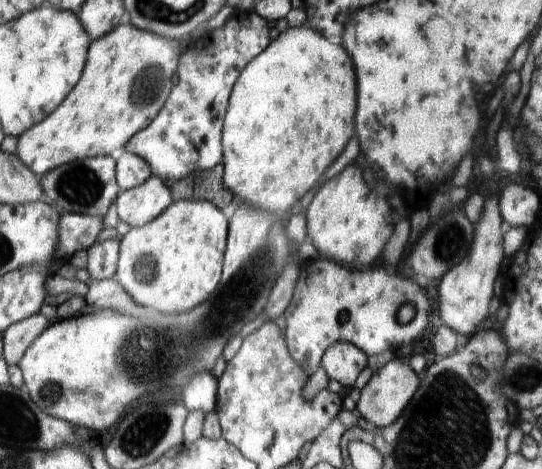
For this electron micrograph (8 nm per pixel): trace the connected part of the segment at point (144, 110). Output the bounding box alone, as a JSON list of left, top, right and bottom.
[16,22,180,178]

